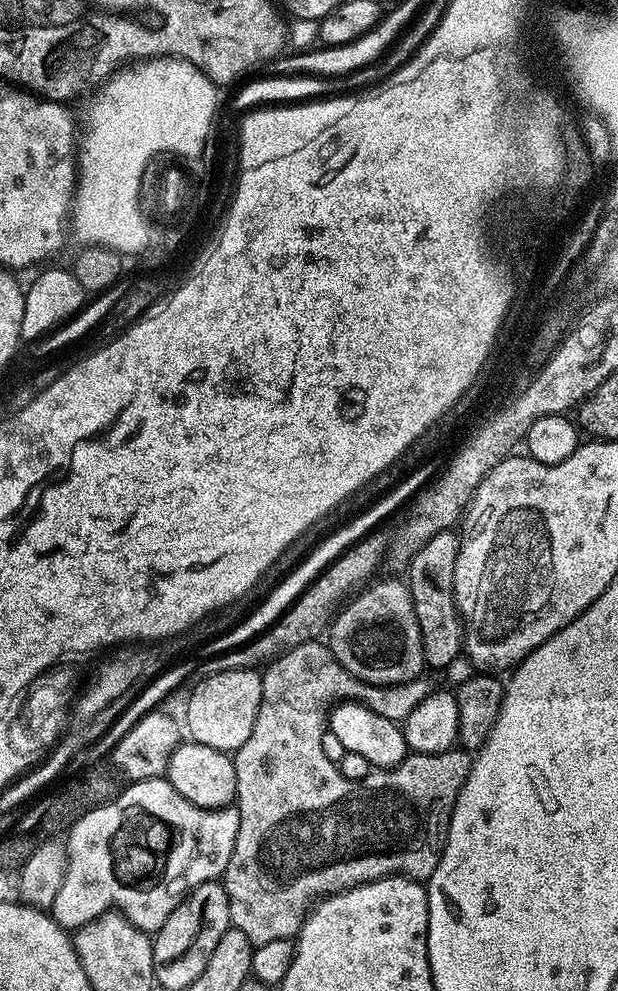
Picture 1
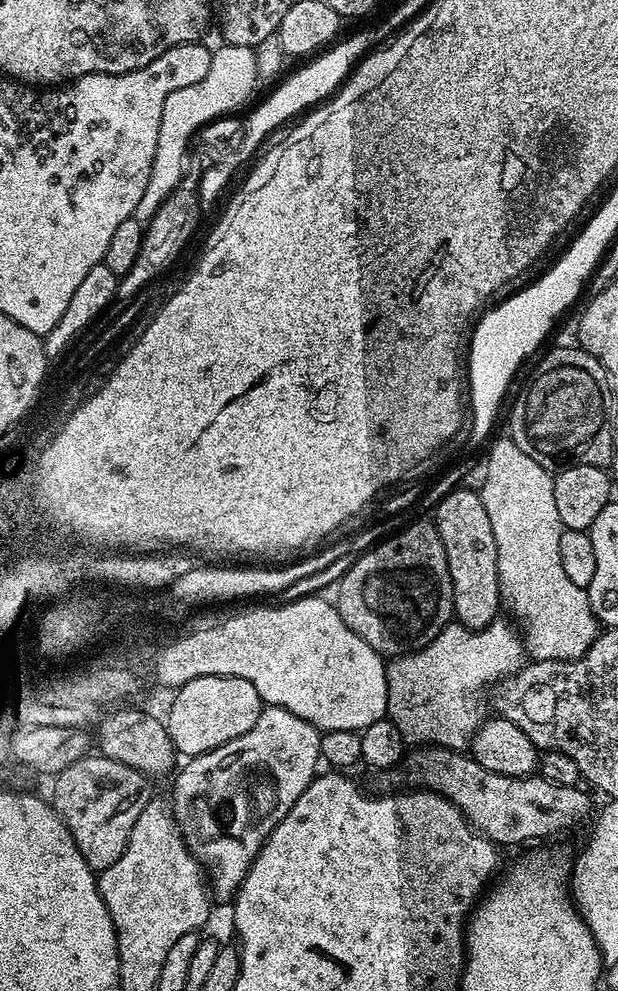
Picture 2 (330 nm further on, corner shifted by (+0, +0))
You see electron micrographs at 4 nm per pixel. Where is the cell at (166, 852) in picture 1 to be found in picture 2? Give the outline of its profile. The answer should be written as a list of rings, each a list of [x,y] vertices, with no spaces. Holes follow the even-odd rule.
[[[268,706],[261,711],[258,722],[246,730],[246,734],[200,756],[191,757],[185,763],[188,765],[180,773],[175,773],[176,785],[172,788],[170,804],[175,809],[174,815],[184,843],[206,869],[210,892],[215,899],[217,896],[220,900],[231,901],[235,897],[258,850],[262,850],[274,826],[290,814],[294,802],[302,798],[302,790],[306,790],[318,774],[316,764],[321,763],[320,734],[320,729],[296,714],[290,714],[290,710]]]

